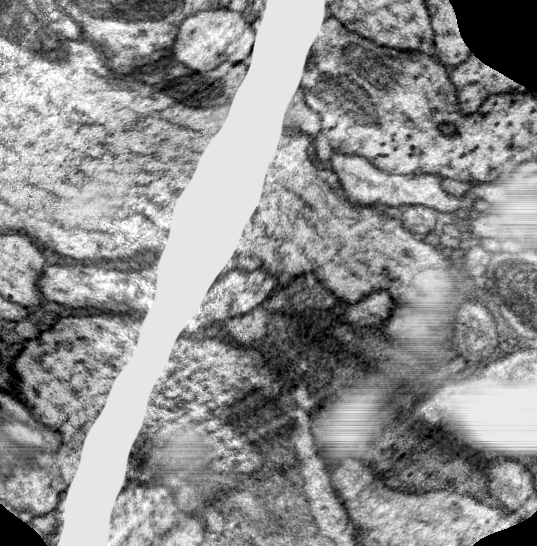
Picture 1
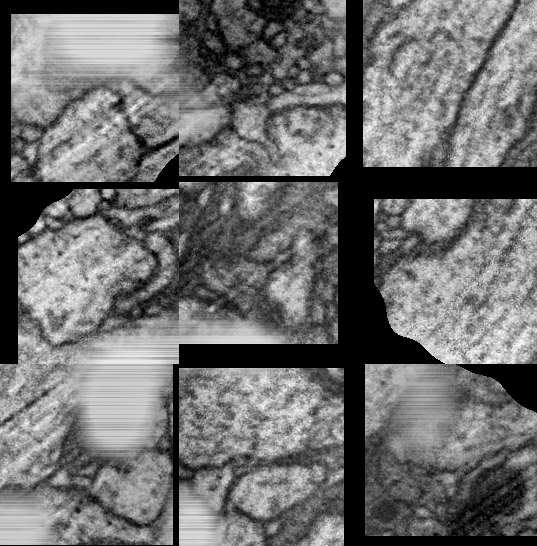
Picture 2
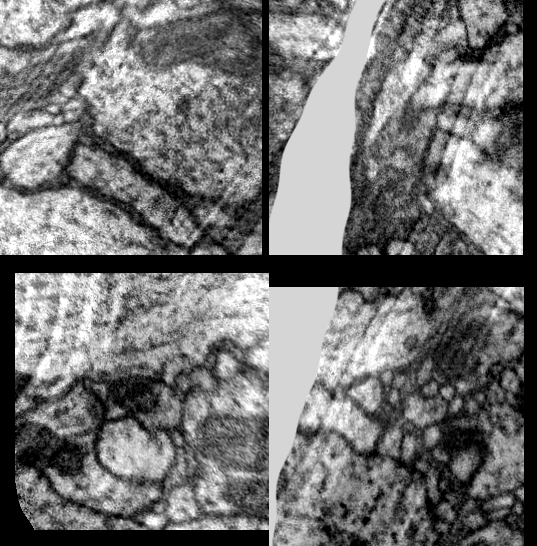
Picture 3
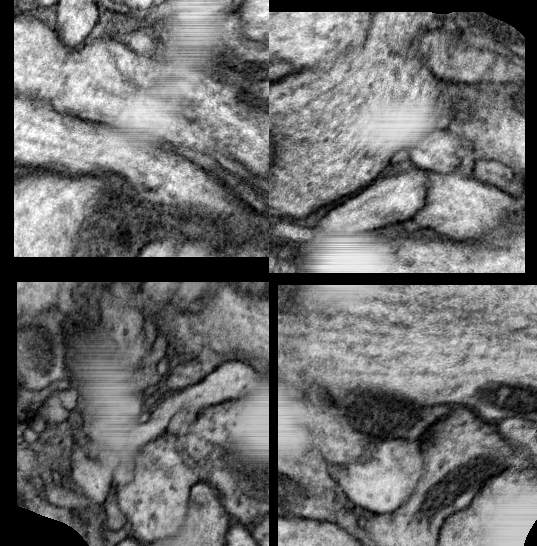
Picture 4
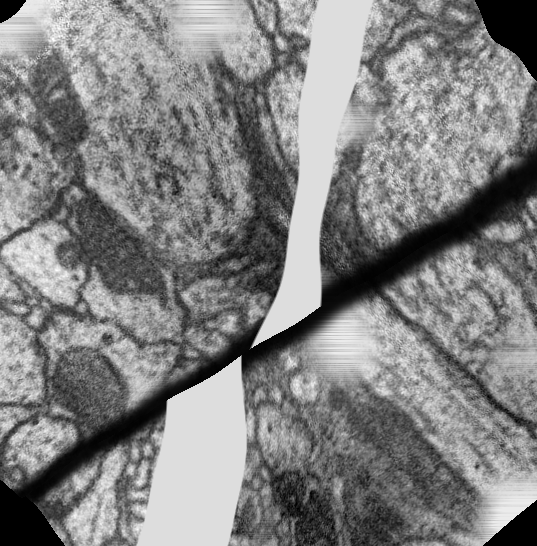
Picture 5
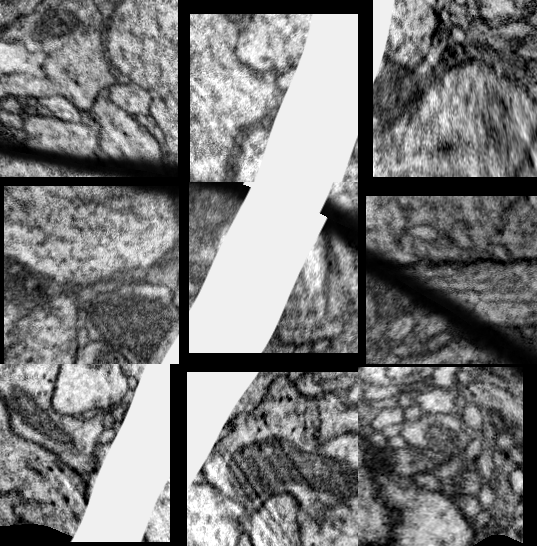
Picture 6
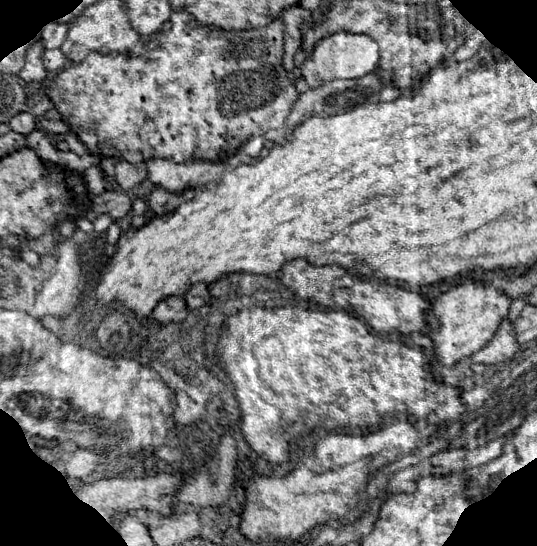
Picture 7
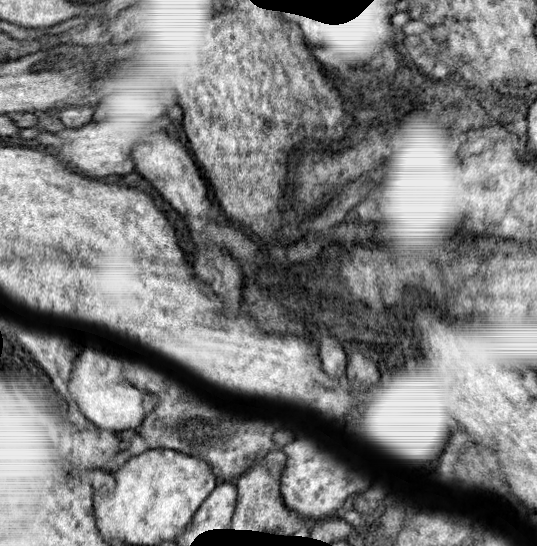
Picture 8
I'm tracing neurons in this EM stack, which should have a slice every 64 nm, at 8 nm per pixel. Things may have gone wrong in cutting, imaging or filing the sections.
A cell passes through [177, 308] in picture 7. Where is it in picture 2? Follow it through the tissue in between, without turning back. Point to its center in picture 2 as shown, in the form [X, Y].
[186, 6]

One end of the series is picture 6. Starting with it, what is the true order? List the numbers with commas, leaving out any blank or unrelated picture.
6, 5, 2, 4, 8, 1, 3, 7

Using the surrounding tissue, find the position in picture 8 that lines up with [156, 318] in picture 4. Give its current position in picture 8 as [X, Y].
[355, 405]

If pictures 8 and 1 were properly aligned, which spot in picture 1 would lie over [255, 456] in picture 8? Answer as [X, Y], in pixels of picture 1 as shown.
[445, 99]

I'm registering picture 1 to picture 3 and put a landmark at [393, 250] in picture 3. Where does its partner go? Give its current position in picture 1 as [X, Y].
[386, 329]

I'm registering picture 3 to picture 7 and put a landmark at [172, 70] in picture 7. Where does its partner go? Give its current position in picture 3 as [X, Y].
[313, 531]

